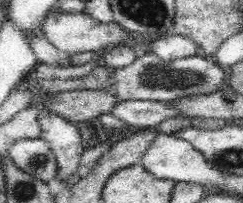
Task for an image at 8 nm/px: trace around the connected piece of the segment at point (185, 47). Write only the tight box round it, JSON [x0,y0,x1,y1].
[149,33,200,63]

